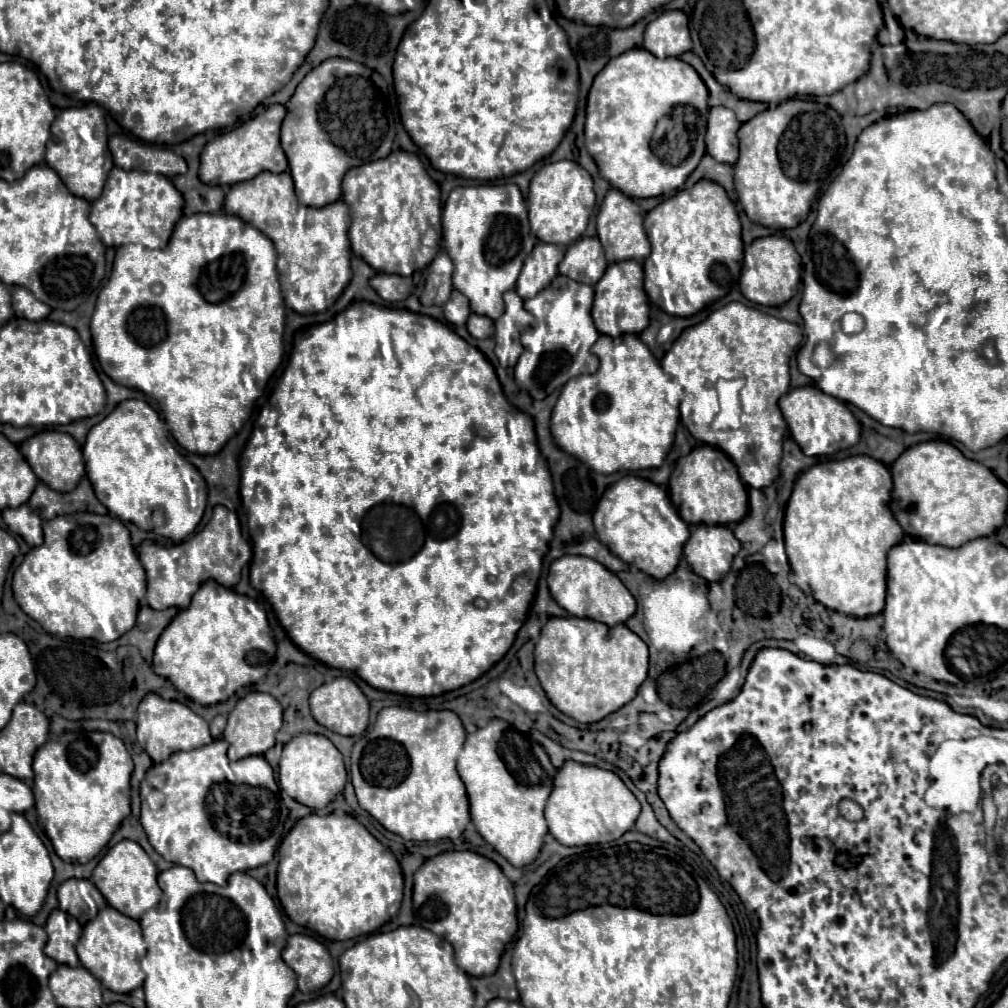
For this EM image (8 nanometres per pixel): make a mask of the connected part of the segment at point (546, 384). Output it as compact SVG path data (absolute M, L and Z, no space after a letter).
M557 275L549 287L525 301L525 309L535 317L535 325L521 331L523 353L513 369L517 391L525 391L533 399L545 399L571 377L597 371L599 359L591 347L599 339L599 331L591 319L591 305L593 287L565 275Z

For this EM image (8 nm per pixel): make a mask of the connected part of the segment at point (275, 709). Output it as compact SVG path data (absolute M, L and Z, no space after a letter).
M249 693L243 699L239 699L239 703L233 707L233 711L229 713L229 721L225 727L223 737L229 743L229 759L237 761L249 755L263 755L267 749L271 749L275 745L275 735L281 729L283 717L281 717L283 709L277 703L275 697L271 697L269 693Z

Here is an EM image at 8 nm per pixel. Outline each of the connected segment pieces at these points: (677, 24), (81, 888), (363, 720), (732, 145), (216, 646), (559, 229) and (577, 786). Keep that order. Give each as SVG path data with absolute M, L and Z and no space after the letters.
M683 11L661 13L647 25L643 47L659 59L681 57L687 53L693 47L687 15Z
M71 878L63 881L57 889L57 899L59 899L59 909L73 915L81 925L89 923L107 905L103 895L88 879Z
M337 677L331 683L317 687L309 699L315 721L339 735L363 735L369 725L369 701L357 683L349 677Z
M713 107L709 111L707 119L707 133L705 133L705 143L707 143L707 153L721 161L733 165L739 155L739 139L737 139L737 129L741 123L737 121L735 113L727 107Z
M205 581L199 591L193 595L193 601L187 609L179 611L179 615L169 623L169 627L161 633L155 657L153 657L153 671L161 677L167 677L179 691L201 705L215 705L219 701L227 701L239 687L257 683L265 673L265 665L249 665L247 655L251 651L269 651L269 657L275 653L275 639L267 623L267 613L247 595L235 593L215 581Z
M557 161L543 165L531 179L529 185L529 223L531 233L553 245L569 245L577 241L587 229L589 217L595 209L595 191L591 175L575 161Z
M565 761L553 779L553 791L547 799L545 819L549 833L563 845L597 845L619 839L635 825L641 813L637 797L613 773L595 765Z

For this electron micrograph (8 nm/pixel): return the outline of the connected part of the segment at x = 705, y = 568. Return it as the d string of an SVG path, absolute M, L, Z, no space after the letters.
M699 523L691 527L691 537L685 543L683 553L699 577L717 581L723 573L729 571L739 547L741 543L735 539L729 527Z

